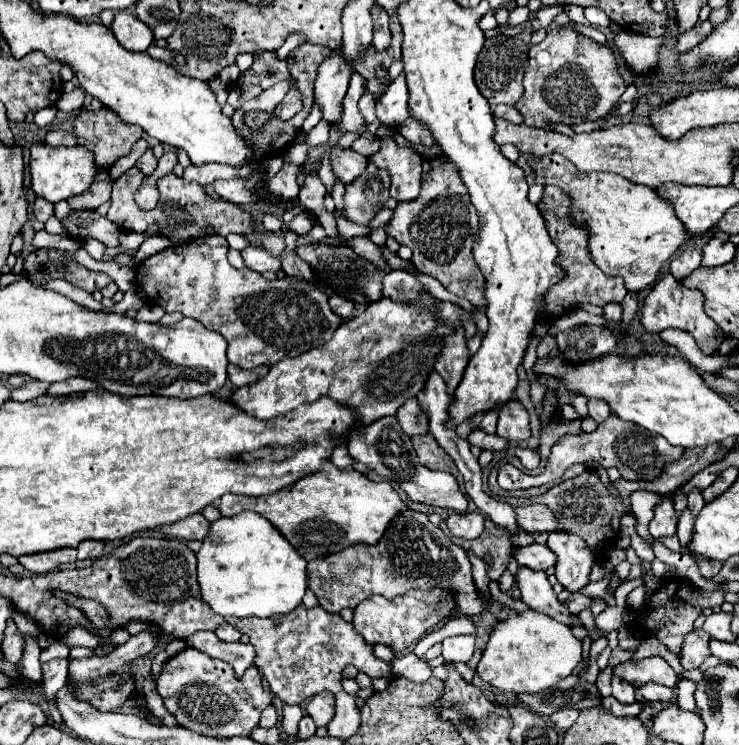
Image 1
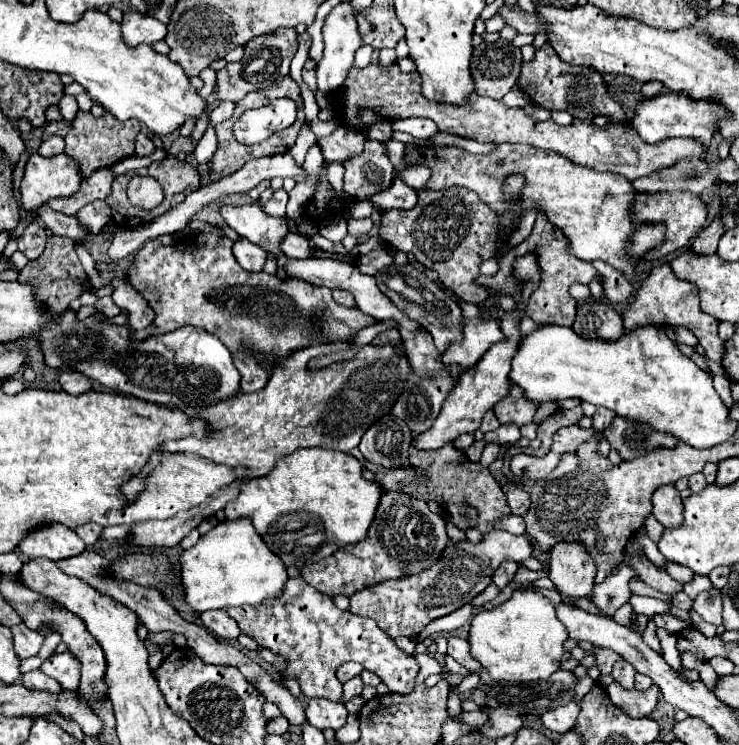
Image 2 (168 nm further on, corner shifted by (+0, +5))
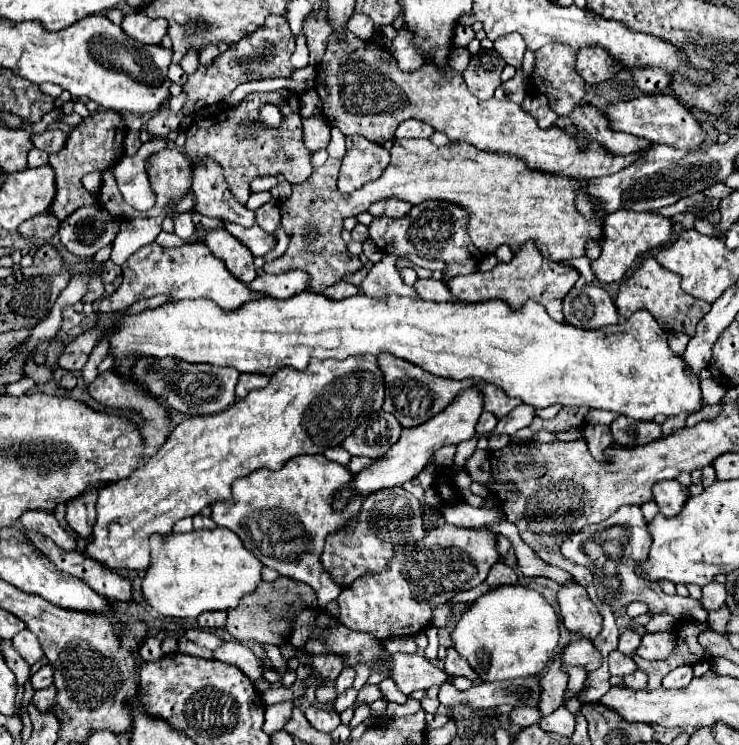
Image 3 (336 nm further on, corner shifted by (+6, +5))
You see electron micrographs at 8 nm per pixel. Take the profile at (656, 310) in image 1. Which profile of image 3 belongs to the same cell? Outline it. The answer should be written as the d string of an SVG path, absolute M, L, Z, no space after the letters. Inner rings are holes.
M646 257L640 267L620 285L620 293L616 297L616 307L622 319L628 319L636 309L646 309L658 321L664 331L682 331L686 335L694 335L698 321L710 311L710 305L702 299L694 299L680 287L680 275L666 271L654 257Z

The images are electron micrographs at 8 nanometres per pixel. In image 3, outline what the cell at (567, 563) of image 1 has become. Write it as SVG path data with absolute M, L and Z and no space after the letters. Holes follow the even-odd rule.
M562 585L558 591L558 603L564 627L570 633L586 637L588 641L594 641L598 637L598 633L602 631L602 617L584 587Z

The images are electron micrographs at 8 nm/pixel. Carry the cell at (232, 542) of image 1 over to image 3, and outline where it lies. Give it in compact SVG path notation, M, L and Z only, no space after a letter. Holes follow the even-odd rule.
M202 529L150 537L152 563L142 579L142 597L164 617L194 619L204 611L226 611L262 581L262 563L228 529Z

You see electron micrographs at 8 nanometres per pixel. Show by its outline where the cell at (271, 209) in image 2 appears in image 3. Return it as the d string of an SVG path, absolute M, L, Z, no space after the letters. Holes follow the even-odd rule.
M268 201L260 209L256 209L256 225L260 225L266 233L274 235L278 223L280 223L280 211L276 201Z

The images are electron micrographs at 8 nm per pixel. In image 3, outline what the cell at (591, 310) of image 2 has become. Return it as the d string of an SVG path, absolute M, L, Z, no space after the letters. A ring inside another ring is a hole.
M586 283L582 289L570 289L564 299L566 323L582 329L600 329L620 321L616 305L608 291L596 283Z

